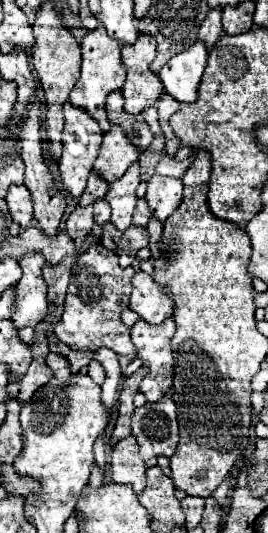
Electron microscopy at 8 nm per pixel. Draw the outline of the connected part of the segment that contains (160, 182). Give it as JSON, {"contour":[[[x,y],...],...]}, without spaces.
{"contour":[[[154,174],[148,182],[146,200],[152,216],[164,222],[178,208],[182,200],[182,180]]]}

